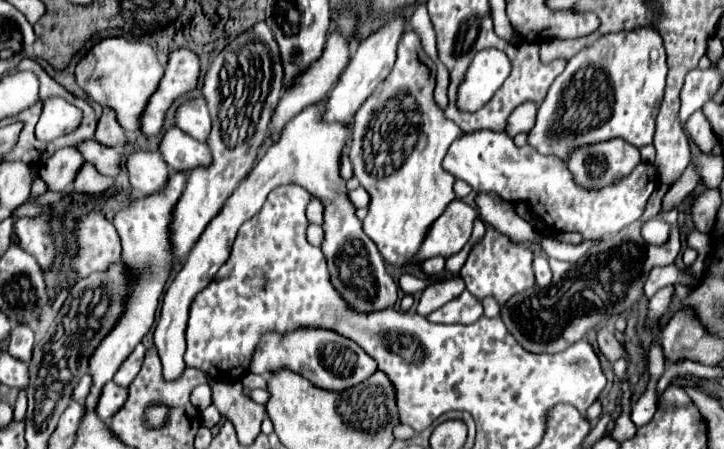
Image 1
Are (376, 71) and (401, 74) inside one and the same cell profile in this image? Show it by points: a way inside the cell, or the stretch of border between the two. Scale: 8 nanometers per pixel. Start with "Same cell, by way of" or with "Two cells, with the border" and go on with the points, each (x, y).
Two cells, with the border (351, 127), (357, 110), (374, 92), (374, 89), (377, 89), (377, 86), (391, 73), (396, 62), (399, 40), (407, 26)

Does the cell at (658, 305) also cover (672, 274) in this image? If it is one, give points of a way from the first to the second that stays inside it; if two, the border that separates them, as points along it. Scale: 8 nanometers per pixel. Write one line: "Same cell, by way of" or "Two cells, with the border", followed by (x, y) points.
Two cells, with the border (650, 299), (659, 290), (665, 288), (665, 286), (674, 286)

